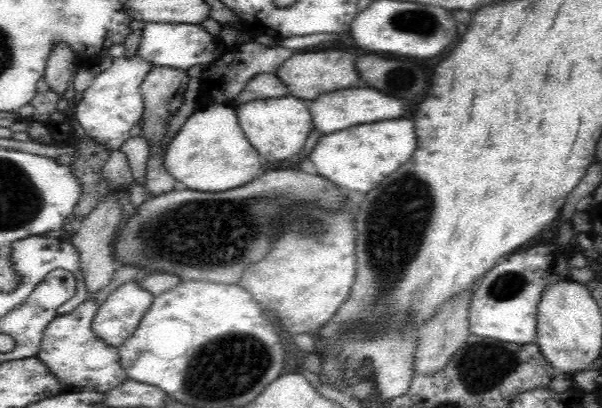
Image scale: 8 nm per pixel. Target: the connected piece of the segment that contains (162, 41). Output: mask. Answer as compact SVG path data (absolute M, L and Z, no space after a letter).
M146 23L136 54L155 67L188 70L197 64L209 66L210 63L217 60L220 57L217 51L217 41L218 39L201 25Z

